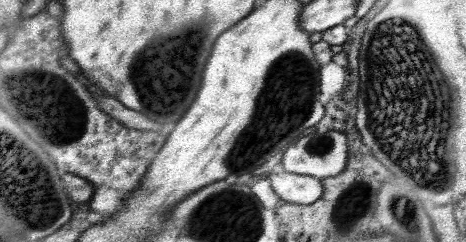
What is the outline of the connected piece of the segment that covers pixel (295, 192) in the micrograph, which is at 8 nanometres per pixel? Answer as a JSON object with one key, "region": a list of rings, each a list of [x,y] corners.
{"region":[[[269,173],[272,189],[285,202],[297,205],[311,204],[323,196],[322,179],[305,174]]]}

